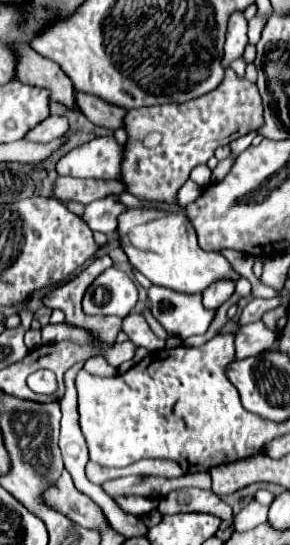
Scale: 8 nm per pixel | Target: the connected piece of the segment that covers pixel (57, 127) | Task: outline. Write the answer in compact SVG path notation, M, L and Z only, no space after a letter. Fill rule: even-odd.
M47 117L43 123L33 127L25 135L25 139L33 141L33 143L49 143L49 141L65 135L67 129L69 129L69 123L65 117Z

